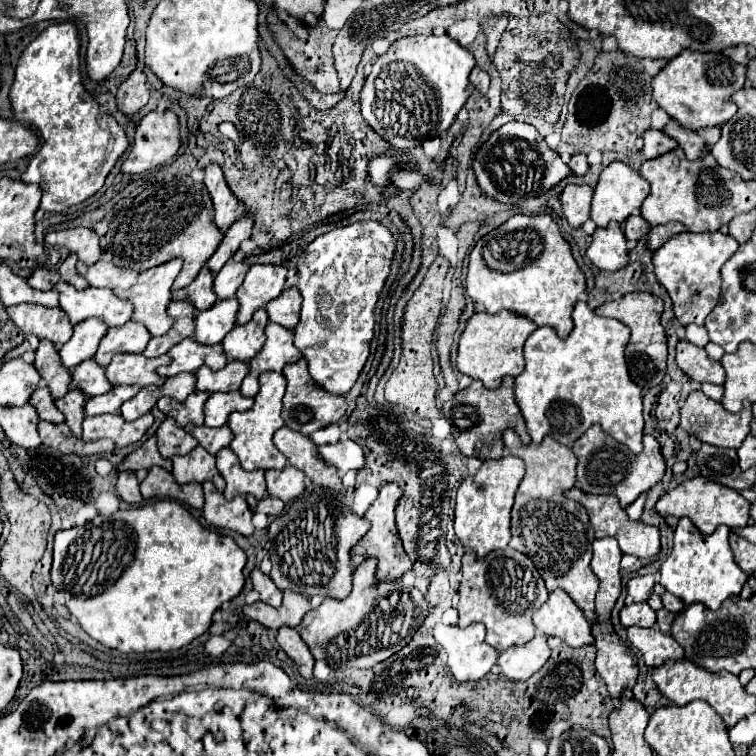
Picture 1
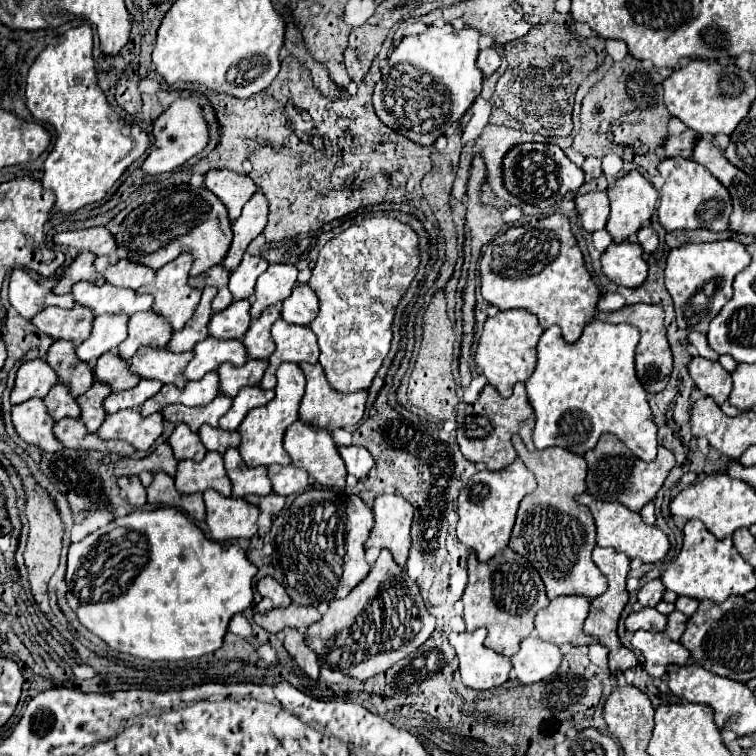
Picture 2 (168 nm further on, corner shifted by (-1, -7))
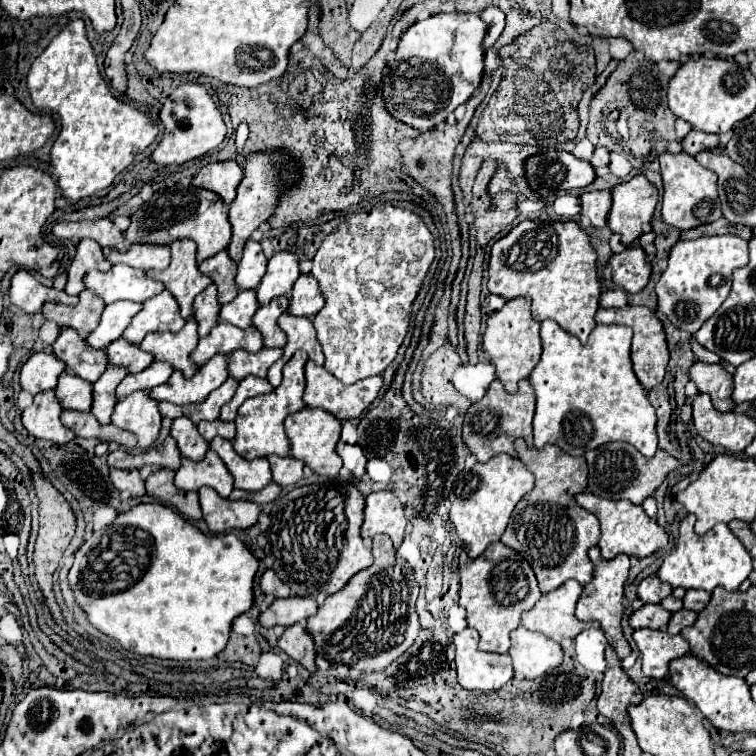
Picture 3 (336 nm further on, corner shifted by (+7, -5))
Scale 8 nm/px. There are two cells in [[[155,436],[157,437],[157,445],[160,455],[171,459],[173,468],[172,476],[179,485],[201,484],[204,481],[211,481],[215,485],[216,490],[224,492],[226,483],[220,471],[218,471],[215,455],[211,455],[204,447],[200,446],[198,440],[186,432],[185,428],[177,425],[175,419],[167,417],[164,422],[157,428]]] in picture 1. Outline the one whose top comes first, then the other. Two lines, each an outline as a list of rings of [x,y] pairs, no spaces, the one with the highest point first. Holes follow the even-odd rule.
[[[167,417],[157,428],[155,436],[160,455],[171,459],[174,455],[186,455],[199,445],[198,440],[177,425],[175,419]]]
[[[195,447],[186,455],[174,455],[171,457],[173,468],[172,476],[179,485],[201,484],[211,481],[216,490],[224,492],[226,483],[220,471],[218,471],[215,455],[211,455],[204,447]]]

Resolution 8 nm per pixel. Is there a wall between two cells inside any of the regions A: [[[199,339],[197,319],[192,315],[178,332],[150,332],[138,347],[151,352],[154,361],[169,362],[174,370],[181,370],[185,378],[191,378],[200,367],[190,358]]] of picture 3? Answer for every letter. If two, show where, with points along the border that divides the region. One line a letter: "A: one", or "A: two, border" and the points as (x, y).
A: one

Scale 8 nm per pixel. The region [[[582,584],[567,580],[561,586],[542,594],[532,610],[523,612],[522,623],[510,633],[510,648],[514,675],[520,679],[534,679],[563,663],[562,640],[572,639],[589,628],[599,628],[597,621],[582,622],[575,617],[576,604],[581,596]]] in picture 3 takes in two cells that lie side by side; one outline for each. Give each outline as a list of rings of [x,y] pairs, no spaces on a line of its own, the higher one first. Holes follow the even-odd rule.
[[[567,580],[561,584],[561,586],[542,594],[540,600],[535,603],[532,610],[523,612],[521,616],[521,625],[528,630],[534,632],[542,632],[544,636],[552,638],[555,642],[561,643],[562,640],[572,639],[589,628],[599,628],[600,623],[597,621],[582,622],[575,617],[576,604],[581,596],[582,584],[579,584],[577,580]]]
[[[519,625],[510,633],[510,648],[514,675],[520,679],[534,679],[563,663],[562,644]]]

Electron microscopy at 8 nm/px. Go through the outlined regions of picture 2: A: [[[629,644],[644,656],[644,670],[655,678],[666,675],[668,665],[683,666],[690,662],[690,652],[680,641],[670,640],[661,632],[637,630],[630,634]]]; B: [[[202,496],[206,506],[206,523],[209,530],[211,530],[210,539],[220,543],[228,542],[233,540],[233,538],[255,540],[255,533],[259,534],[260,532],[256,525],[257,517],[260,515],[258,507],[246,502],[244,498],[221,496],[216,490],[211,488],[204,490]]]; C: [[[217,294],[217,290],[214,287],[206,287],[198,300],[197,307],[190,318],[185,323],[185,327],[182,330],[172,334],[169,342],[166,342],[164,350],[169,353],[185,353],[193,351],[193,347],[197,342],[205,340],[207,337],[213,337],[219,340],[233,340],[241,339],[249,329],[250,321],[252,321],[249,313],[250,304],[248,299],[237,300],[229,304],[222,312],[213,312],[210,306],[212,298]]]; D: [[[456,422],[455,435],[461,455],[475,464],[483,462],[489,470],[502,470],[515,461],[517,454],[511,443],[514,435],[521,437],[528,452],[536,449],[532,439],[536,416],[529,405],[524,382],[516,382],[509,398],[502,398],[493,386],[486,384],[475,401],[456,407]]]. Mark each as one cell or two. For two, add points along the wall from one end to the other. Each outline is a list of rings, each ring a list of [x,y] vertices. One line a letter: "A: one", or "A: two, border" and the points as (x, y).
A: one
B: one
C: two, border (214, 312), (206, 324), (209, 336)
D: one

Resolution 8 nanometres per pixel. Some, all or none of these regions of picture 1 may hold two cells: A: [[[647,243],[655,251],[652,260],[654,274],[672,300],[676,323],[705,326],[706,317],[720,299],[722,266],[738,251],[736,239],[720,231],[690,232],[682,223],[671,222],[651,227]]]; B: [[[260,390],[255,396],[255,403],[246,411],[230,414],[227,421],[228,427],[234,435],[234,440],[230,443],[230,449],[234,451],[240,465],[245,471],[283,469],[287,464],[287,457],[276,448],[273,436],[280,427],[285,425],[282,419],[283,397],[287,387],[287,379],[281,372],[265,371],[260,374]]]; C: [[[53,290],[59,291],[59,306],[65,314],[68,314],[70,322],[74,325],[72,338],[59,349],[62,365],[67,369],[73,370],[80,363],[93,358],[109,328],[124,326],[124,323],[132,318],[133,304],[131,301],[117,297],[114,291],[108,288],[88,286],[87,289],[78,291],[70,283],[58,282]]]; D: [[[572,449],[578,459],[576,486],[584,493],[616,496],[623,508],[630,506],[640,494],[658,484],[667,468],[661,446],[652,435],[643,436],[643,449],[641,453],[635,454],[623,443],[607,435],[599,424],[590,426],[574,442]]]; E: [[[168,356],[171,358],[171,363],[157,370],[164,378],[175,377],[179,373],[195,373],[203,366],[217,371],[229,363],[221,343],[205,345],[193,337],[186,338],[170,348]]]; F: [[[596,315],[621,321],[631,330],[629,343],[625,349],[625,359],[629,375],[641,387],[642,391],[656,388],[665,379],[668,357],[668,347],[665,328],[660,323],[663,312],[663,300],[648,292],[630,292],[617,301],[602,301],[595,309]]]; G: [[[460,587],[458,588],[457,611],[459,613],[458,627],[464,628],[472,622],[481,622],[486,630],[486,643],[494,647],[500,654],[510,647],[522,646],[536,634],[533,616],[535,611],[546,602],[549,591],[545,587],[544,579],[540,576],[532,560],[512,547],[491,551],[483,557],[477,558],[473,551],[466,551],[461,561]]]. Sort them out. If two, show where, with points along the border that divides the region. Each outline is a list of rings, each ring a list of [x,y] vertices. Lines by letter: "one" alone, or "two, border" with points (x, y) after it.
A: two, border (687, 231), (679, 232), (668, 238), (655, 252)
B: one
C: two, border (74, 325), (88, 317), (98, 317), (109, 327)
D: one
E: one
F: one
G: one

